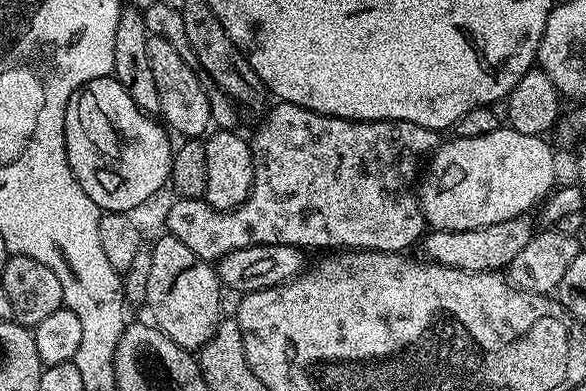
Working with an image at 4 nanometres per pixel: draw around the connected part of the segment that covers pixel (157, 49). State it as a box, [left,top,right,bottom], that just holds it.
[148,36,211,138]

